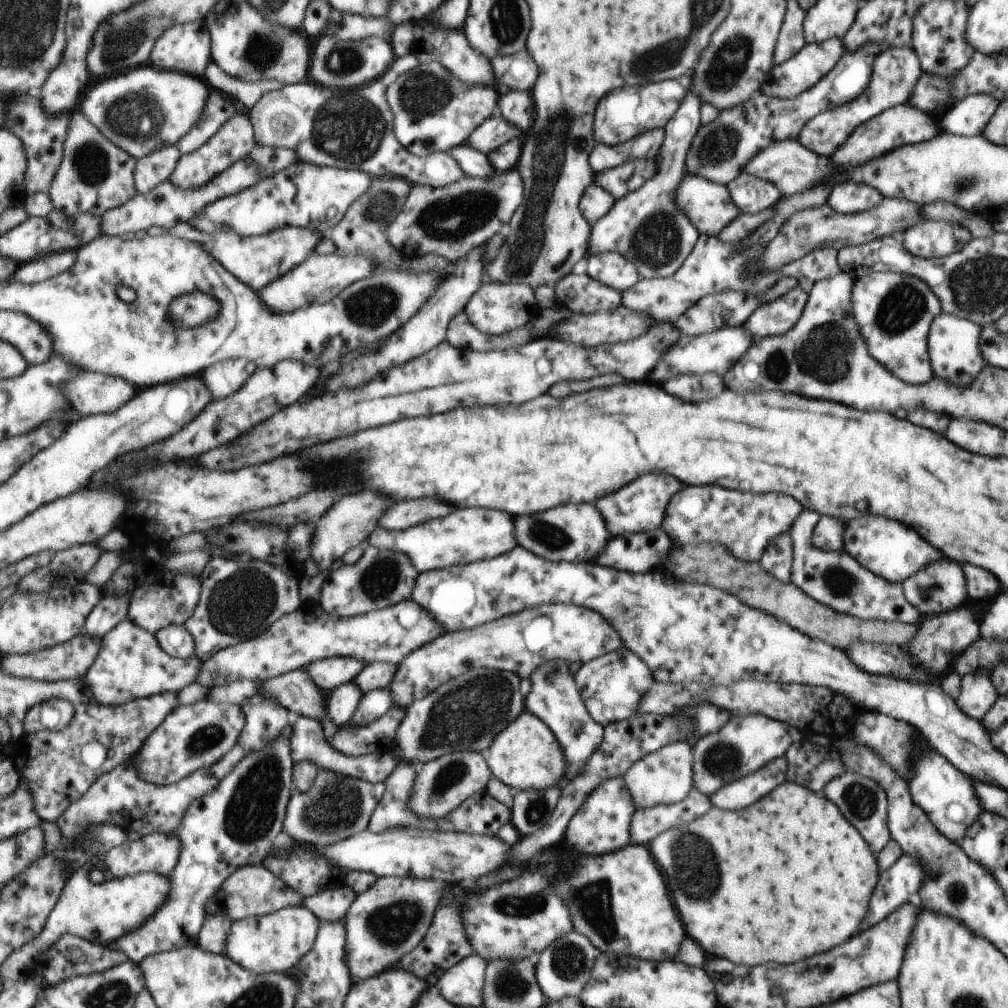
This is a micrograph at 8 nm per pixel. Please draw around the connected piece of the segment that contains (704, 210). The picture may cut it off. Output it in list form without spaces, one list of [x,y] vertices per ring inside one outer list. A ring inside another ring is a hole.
[[[687,175],[680,180],[678,190],[675,193],[674,203],[679,210],[691,221],[691,224],[698,229],[699,234],[718,236],[718,232],[725,228],[725,225],[732,221],[740,210],[733,204],[726,185],[712,183],[701,177]]]

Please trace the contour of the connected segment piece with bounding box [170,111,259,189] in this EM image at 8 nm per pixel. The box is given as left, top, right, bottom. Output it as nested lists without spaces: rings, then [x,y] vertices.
[[[238,112],[207,144],[191,154],[182,155],[182,159],[170,180],[182,189],[200,189],[208,185],[217,175],[221,175],[222,172],[233,166],[238,160],[246,159],[258,145],[254,124],[251,122],[249,113]]]

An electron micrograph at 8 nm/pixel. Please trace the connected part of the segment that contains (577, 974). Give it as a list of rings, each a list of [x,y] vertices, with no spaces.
[[[575,930],[567,932],[566,935],[550,943],[539,953],[539,958],[535,962],[535,980],[545,994],[545,998],[556,1001],[570,996],[579,996],[587,980],[590,980],[593,962],[599,953],[587,937]]]

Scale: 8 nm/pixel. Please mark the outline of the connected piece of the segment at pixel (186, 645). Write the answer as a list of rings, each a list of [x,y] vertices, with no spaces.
[[[171,625],[156,633],[162,647],[172,657],[188,659],[197,652],[197,644],[185,625]]]

